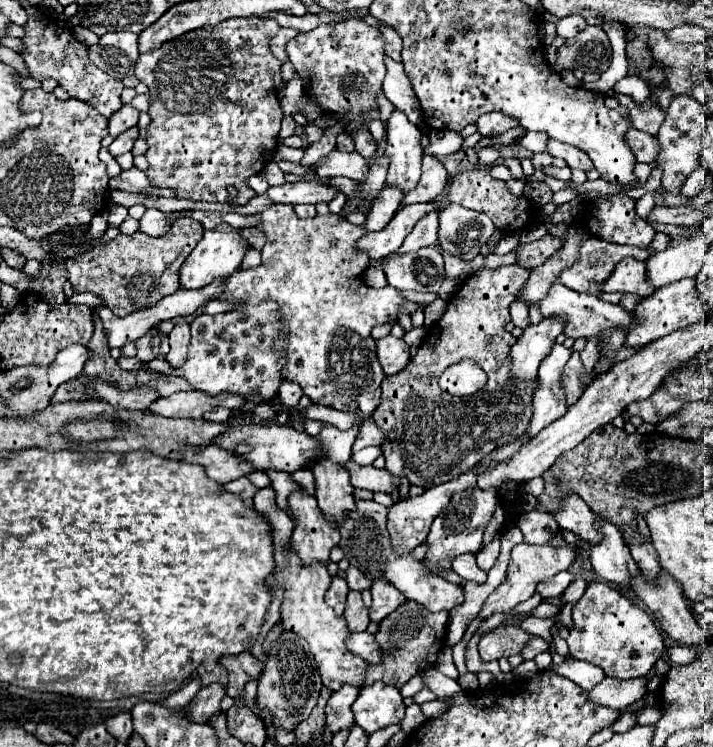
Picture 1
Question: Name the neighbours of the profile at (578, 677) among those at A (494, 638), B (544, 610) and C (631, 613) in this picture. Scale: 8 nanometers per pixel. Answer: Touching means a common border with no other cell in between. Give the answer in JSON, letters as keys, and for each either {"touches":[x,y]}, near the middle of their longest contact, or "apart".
{"A":"apart","B":"apart","C":{"touches":[591,663]}}

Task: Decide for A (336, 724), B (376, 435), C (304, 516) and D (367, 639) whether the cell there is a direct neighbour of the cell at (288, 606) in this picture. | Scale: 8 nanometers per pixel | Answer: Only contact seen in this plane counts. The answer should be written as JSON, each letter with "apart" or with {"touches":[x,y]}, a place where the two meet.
{"A":{"touches":[345,684]},"B":"apart","C":{"touches":[303,564]},"D":{"touches":[353,652]}}

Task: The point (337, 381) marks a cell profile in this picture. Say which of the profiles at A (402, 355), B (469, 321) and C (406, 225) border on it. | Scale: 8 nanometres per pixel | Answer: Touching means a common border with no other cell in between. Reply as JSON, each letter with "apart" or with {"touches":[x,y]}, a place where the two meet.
{"A":{"touches":[378,359]},"B":{"touches":[380,396]},"C":{"touches":[362,250]}}

